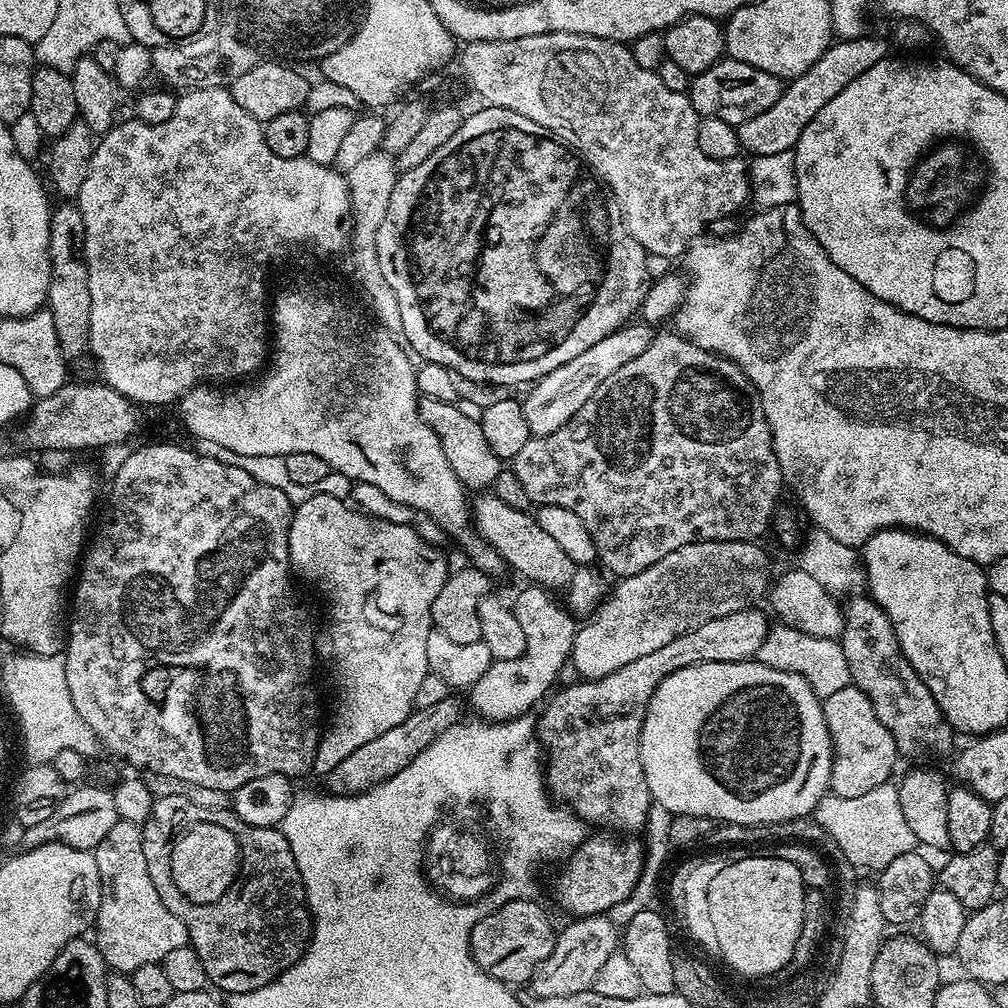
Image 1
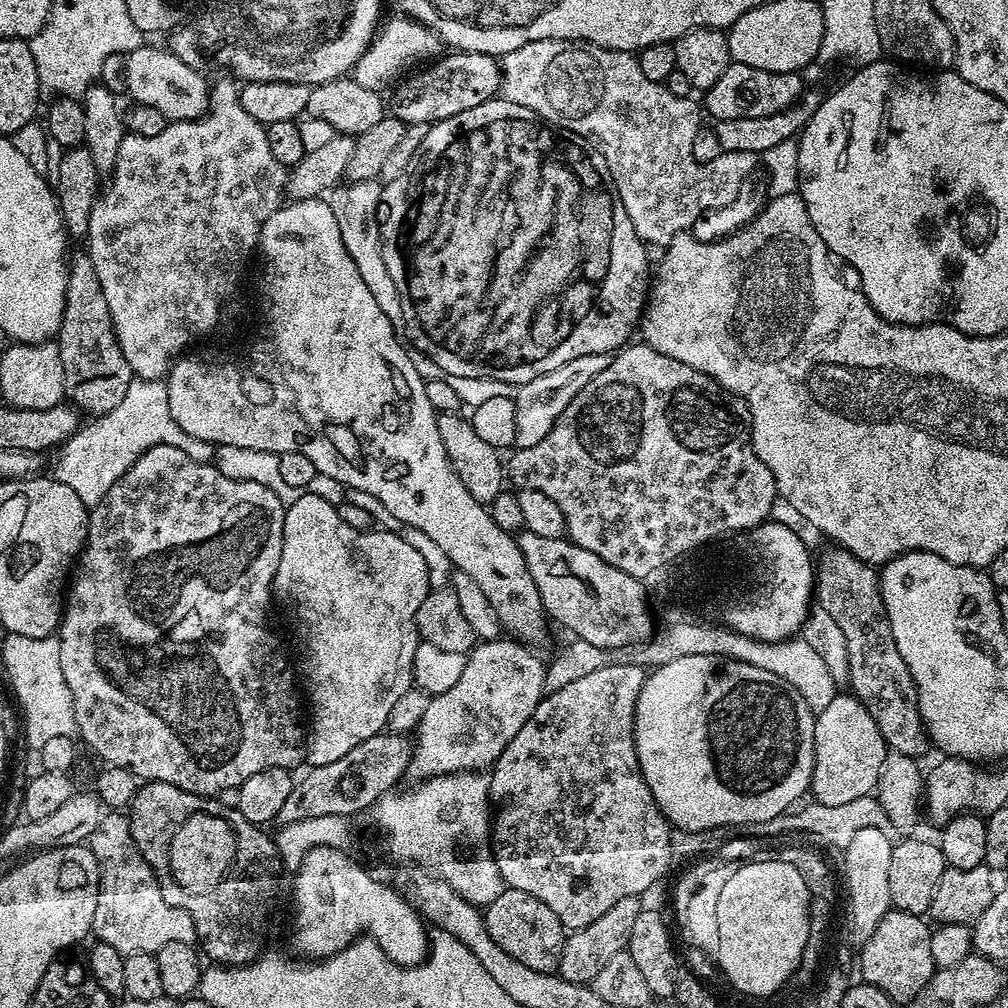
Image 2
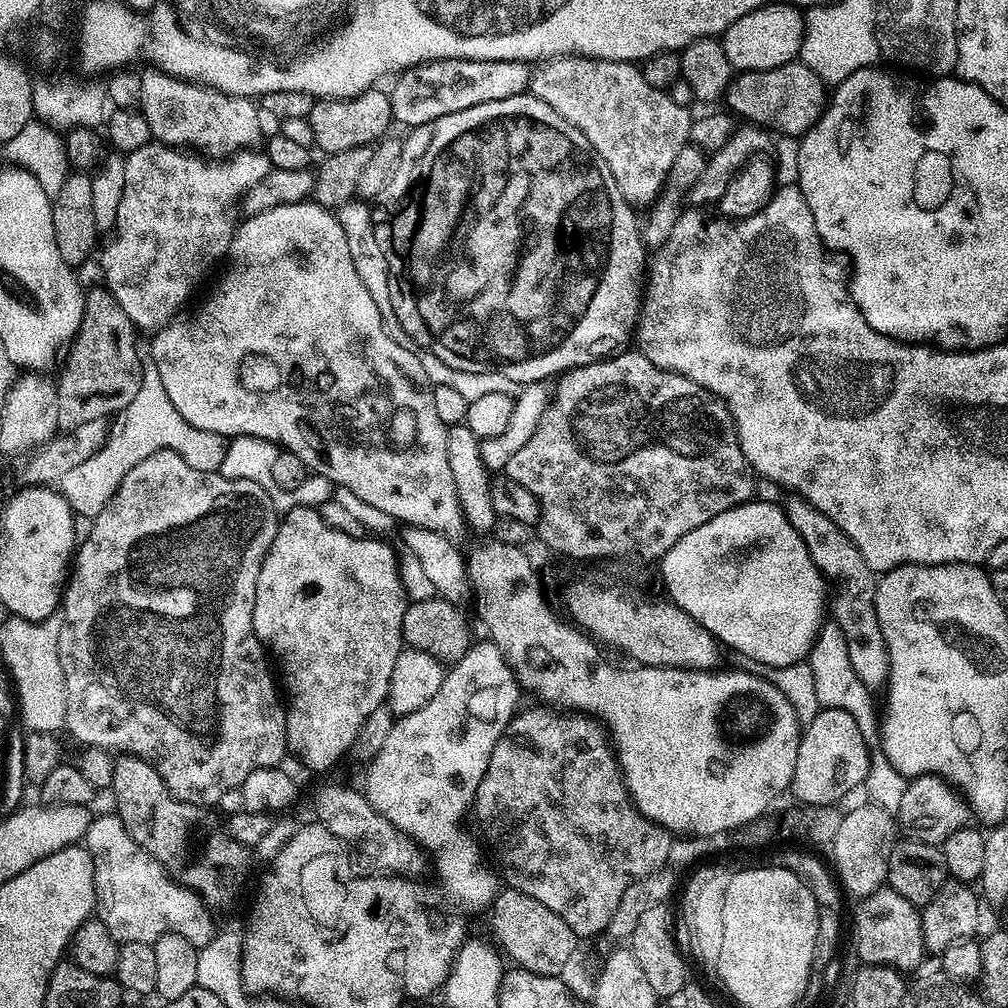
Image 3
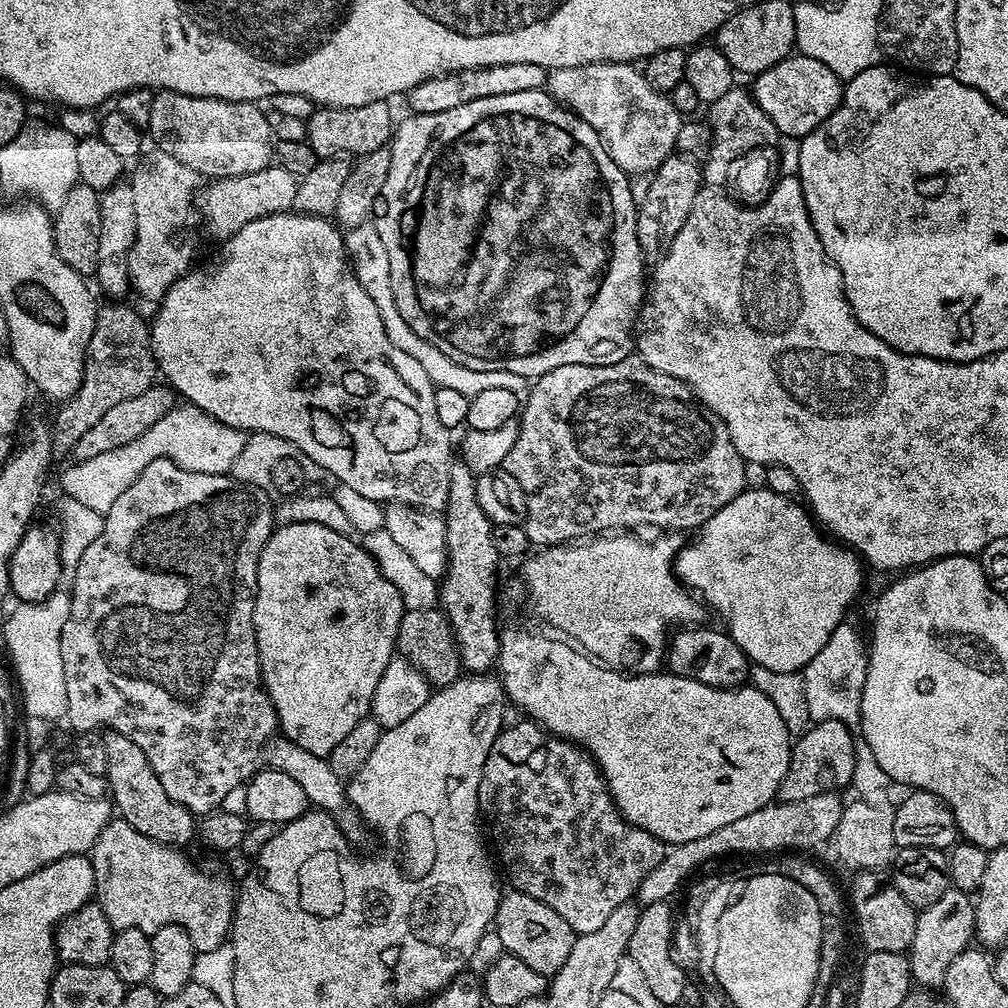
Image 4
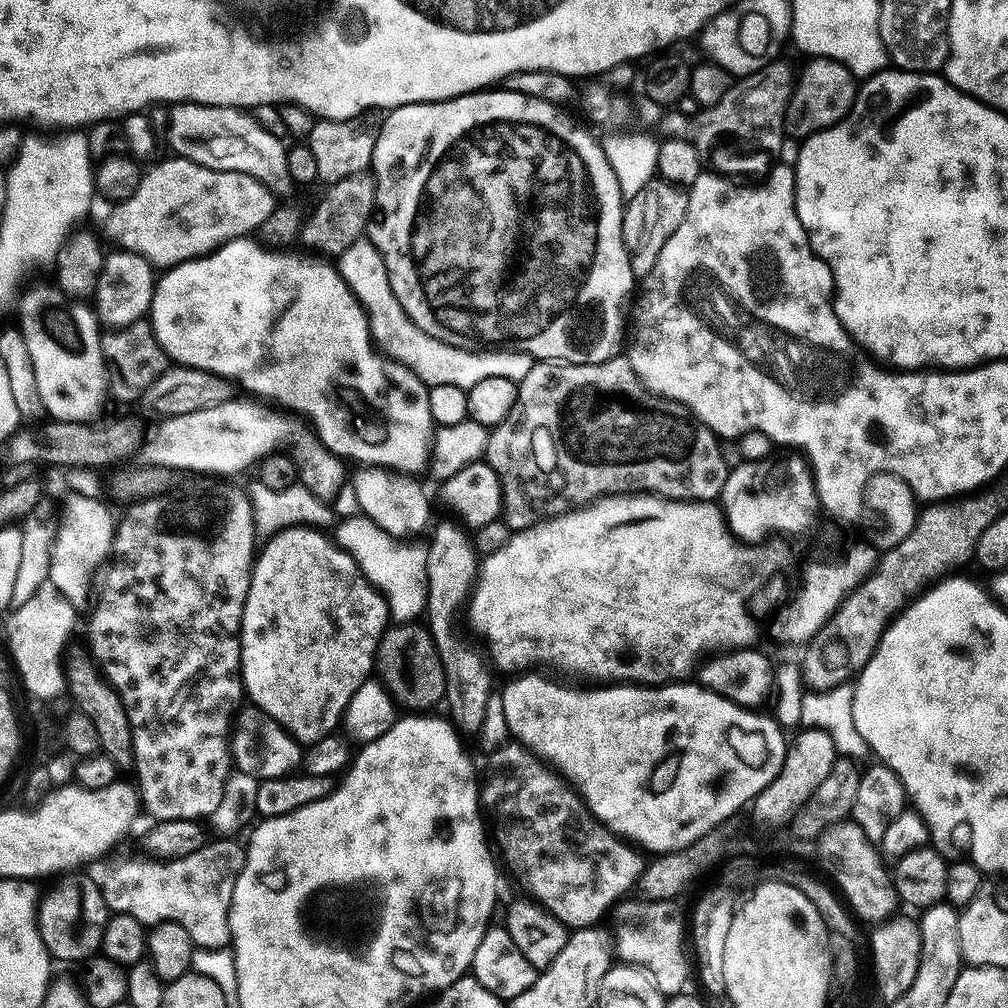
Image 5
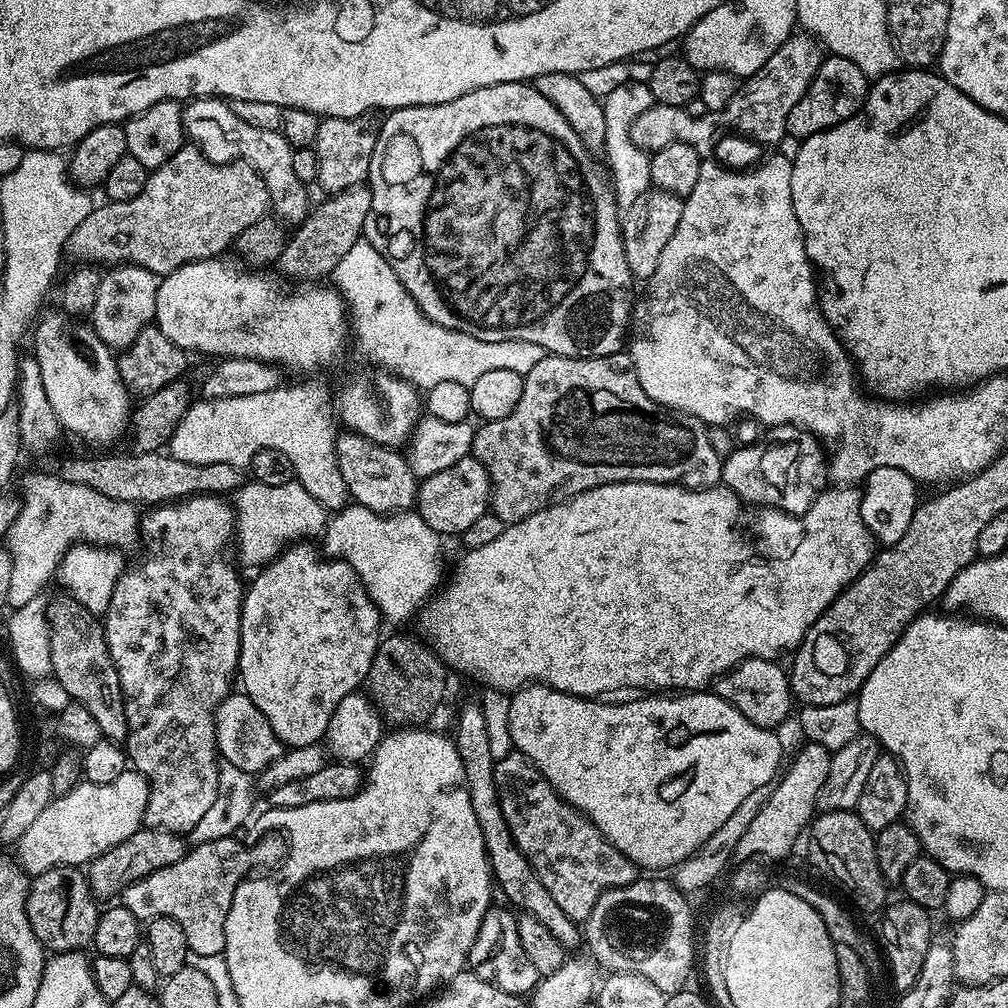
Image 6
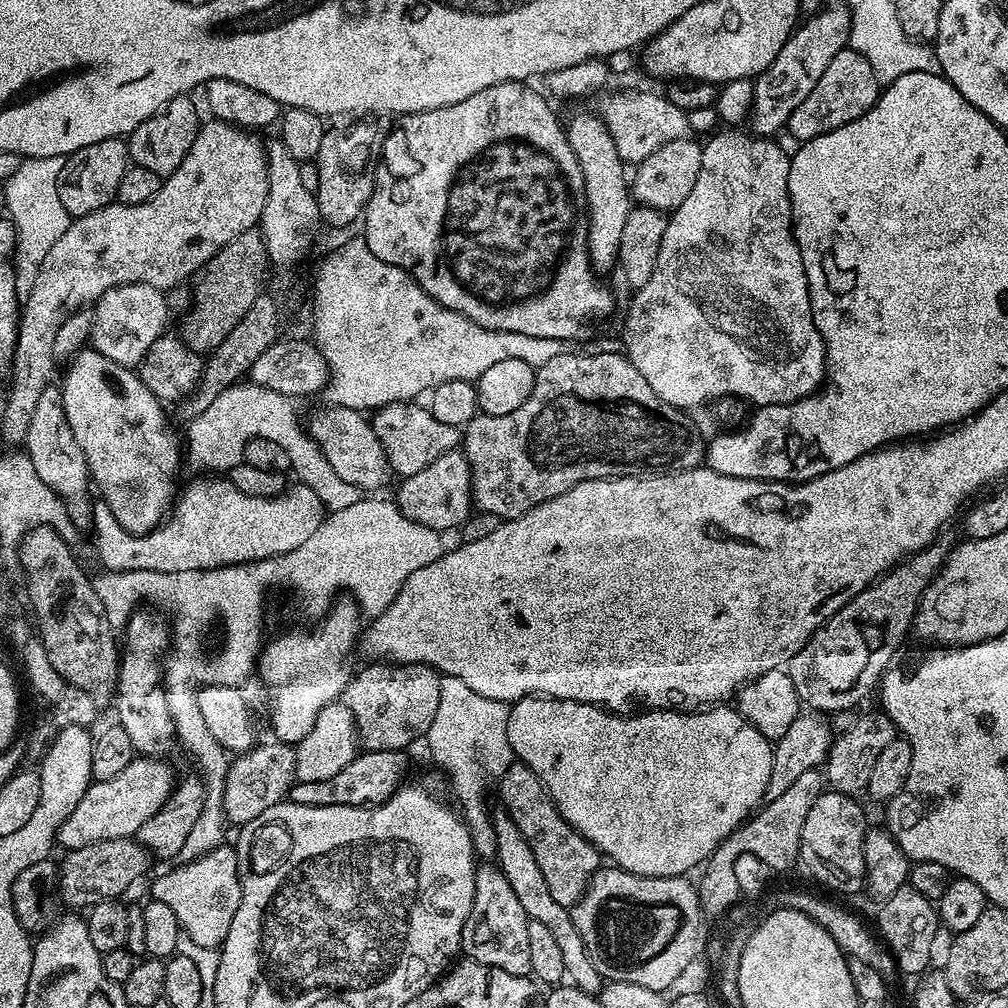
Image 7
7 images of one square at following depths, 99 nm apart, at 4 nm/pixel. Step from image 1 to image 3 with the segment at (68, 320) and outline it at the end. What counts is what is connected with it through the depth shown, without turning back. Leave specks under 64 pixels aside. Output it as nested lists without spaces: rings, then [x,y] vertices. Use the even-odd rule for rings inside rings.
[[[89,287],[85,291],[82,320],[67,345],[68,357],[56,380],[60,430],[77,428],[82,422],[115,417],[123,413],[124,408],[134,402],[134,394],[138,394],[142,375],[142,359],[136,349],[138,329],[107,287],[99,287]]]

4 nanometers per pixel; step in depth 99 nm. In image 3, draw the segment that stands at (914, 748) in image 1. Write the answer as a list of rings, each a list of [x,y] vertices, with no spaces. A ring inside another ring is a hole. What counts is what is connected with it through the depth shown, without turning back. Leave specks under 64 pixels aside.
[[[792,496],[785,501],[784,509],[787,520],[805,542],[811,561],[827,581],[835,583],[834,592],[832,594],[831,591],[830,594],[828,610],[833,623],[838,625],[846,637],[850,666],[853,667],[854,674],[858,675],[859,681],[869,691],[878,692],[878,689],[883,689],[888,683],[889,652],[886,650],[885,639],[878,623],[876,573],[862,558],[861,552],[845,532],[811,503]]]

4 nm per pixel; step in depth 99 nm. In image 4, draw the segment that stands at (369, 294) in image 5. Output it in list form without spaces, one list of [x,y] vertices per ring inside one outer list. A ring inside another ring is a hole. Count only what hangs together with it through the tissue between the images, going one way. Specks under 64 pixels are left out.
[[[365,222],[357,228],[347,229],[344,236],[344,247],[348,253],[348,262],[352,265],[352,273],[358,278],[362,290],[374,298],[374,306],[378,306],[378,314],[382,318],[382,326],[398,346],[398,350],[410,354],[410,358],[416,359],[422,370],[432,380],[436,388],[449,388],[458,390],[461,394],[466,394],[469,398],[482,394],[482,390],[495,390],[496,388],[516,388],[518,377],[509,372],[499,372],[498,370],[470,370],[466,366],[458,366],[442,350],[438,350],[430,342],[418,338],[410,326],[406,326],[406,318],[398,314],[398,306],[394,302],[394,290],[390,290],[390,258],[386,254],[386,246],[378,234],[375,223]]]

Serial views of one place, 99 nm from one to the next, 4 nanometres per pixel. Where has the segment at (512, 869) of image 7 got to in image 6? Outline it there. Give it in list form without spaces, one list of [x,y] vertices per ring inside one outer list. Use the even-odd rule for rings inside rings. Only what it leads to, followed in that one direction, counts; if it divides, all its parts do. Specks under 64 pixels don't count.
[[[479,703],[461,706],[460,713],[456,716],[454,743],[458,750],[458,758],[462,758],[464,763],[466,782],[470,790],[470,806],[474,806],[474,814],[478,818],[478,826],[482,830],[488,864],[492,867],[492,878],[499,895],[501,892],[509,900],[507,903],[513,909],[521,908],[519,911],[523,915],[538,918],[538,922],[542,922],[542,926],[546,926],[546,930],[550,930],[550,934],[554,934],[554,938],[558,938],[558,942],[565,950],[572,950],[572,947],[576,943],[579,945],[582,940],[582,932],[577,921],[566,918],[566,914],[562,914],[558,902],[554,902],[554,897],[550,895],[550,890],[546,890],[546,886],[542,886],[538,874],[534,874],[530,862],[526,862],[522,850],[518,850],[514,838],[510,834],[510,826],[506,826],[506,818],[500,809],[500,799],[496,793],[496,783],[494,782],[496,761],[490,754],[490,734],[486,730],[484,709]]]

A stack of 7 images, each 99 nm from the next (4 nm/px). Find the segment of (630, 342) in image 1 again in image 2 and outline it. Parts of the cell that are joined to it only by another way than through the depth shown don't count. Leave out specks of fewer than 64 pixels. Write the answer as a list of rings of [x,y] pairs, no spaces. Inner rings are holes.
[[[586,354],[582,358],[574,358],[570,362],[558,366],[558,370],[550,370],[530,382],[519,385],[515,399],[516,417],[518,418],[515,447],[538,446],[538,442],[542,442],[542,438],[546,438],[546,434],[550,434],[550,430],[558,422],[562,410],[566,410],[566,406],[570,406],[570,402],[574,402],[577,394],[594,377],[602,374],[602,370],[606,370],[609,362],[609,354]]]

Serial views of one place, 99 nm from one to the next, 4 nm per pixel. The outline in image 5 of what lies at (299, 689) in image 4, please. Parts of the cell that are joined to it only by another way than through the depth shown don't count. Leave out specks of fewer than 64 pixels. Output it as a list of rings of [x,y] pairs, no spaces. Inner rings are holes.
[[[307,526],[303,528],[283,528],[259,549],[252,566],[252,581],[244,607],[244,618],[240,623],[240,678],[249,701],[253,700],[269,720],[276,720],[301,745],[311,746],[322,738],[333,735],[341,727],[344,712],[350,706],[354,694],[373,675],[376,651],[380,645],[380,635],[389,627],[388,603],[377,588],[360,572],[349,552],[345,552],[331,535]]]

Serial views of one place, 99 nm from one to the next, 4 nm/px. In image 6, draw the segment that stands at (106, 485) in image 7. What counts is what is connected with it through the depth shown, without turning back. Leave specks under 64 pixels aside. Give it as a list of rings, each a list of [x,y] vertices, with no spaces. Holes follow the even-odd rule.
[[[60,310],[46,312],[35,321],[31,336],[33,335],[32,340],[36,343],[34,355],[42,370],[46,395],[50,398],[50,406],[54,406],[54,414],[58,414],[61,429],[65,433],[73,432],[78,439],[85,440],[88,444],[118,443],[123,438],[124,431],[126,436],[130,428],[130,393],[120,377],[113,349],[105,346],[102,338],[98,338],[96,331],[87,323],[69,318]]]

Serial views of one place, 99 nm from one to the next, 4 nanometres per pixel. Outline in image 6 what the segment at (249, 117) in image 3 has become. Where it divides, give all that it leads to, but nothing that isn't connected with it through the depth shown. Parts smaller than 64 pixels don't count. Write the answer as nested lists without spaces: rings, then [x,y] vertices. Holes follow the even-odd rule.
[[[192,98],[183,105],[184,135],[195,147],[207,149],[208,140],[216,140],[216,148],[224,158],[239,158],[251,166],[264,180],[268,202],[277,220],[288,226],[299,226],[310,211],[309,185],[294,175],[294,149],[280,132],[258,130],[234,114],[231,103],[220,98]]]

